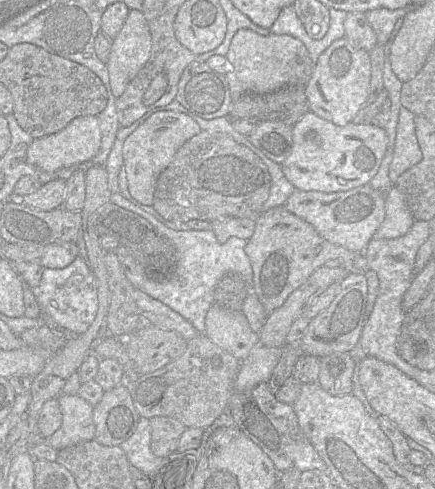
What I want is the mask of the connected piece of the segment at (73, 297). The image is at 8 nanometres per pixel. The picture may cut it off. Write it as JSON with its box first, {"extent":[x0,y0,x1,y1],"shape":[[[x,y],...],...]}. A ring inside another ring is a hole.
{"extent":[34,256,98,335],"shape":[[[81,256],[64,268],[44,268],[40,284],[34,291],[41,312],[48,314],[68,335],[85,332],[95,318],[98,308],[96,279]]]}

